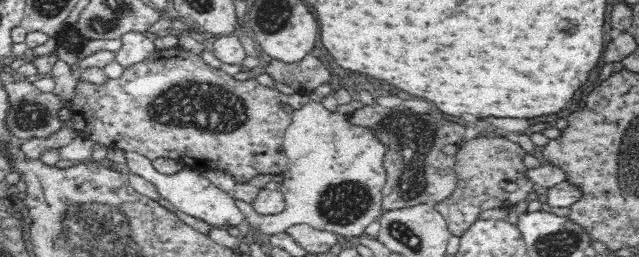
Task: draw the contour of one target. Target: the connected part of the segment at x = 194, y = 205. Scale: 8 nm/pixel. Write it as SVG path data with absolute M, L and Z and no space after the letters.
M125 152L127 159L125 168L137 175L150 181L158 191L160 197L167 199L175 208L191 217L204 219L209 225L223 227L223 225L244 225L245 219L242 211L235 204L235 199L227 192L217 188L206 176L203 171L198 171L192 167L183 167L183 169L172 173L163 174L153 168L151 160L144 155L135 152Z

